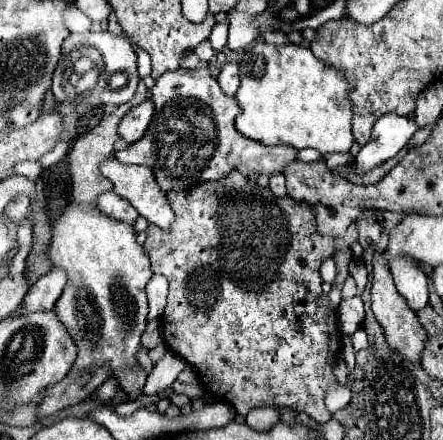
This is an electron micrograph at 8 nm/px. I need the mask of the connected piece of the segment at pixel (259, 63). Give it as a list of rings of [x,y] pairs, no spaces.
[[[257,42],[251,50],[245,52],[241,64],[241,86],[235,94],[237,104],[241,106],[241,114],[235,120],[235,128],[251,140],[257,140],[267,146],[291,146],[291,148],[315,148],[323,158],[331,152],[349,152],[353,144],[351,134],[351,100],[349,100],[349,86],[345,76],[335,70],[333,66],[315,58],[309,48],[295,46],[295,44],[267,44]]]

